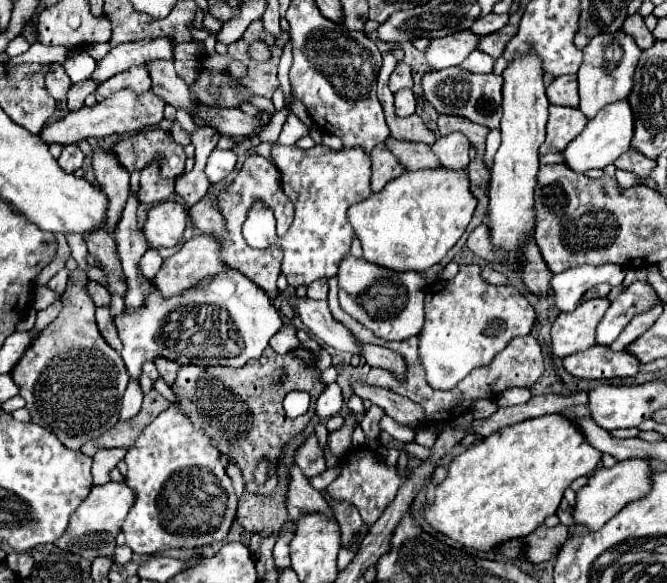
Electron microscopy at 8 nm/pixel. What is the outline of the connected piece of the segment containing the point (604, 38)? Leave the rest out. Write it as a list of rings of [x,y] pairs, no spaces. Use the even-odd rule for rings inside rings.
[[[623,29],[613,33],[599,33],[595,39],[583,49],[583,65],[577,73],[579,77],[579,109],[591,119],[597,115],[597,109],[603,109],[609,103],[619,99],[627,99],[633,87],[633,73],[639,61],[641,49],[635,45],[633,37],[627,35]]]

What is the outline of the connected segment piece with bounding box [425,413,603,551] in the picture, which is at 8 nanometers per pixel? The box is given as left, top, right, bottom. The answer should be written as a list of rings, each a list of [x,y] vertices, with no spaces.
[[[551,413],[503,427],[477,445],[467,447],[451,461],[447,479],[437,487],[435,503],[425,509],[425,519],[433,525],[435,531],[465,547],[493,551],[503,541],[533,533],[539,525],[545,523],[547,517],[555,515],[563,499],[563,491],[577,477],[589,477],[597,469],[601,457],[603,453],[587,443],[583,431],[561,413]]]

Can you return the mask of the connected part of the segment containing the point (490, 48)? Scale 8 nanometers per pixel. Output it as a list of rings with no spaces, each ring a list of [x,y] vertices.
[[[511,15],[509,23],[507,23],[501,31],[495,31],[495,33],[483,37],[483,41],[479,43],[479,51],[485,51],[485,53],[489,53],[493,59],[499,59],[499,57],[503,55],[505,43],[517,33],[519,21],[521,21],[521,19],[515,19],[515,15]]]

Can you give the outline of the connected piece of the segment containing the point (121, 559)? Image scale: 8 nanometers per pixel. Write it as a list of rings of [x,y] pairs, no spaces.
[[[127,545],[117,547],[117,549],[115,549],[115,553],[113,553],[115,565],[117,565],[117,567],[123,567],[125,563],[129,563],[129,561],[131,561],[131,555],[133,555],[133,551],[131,551]]]

